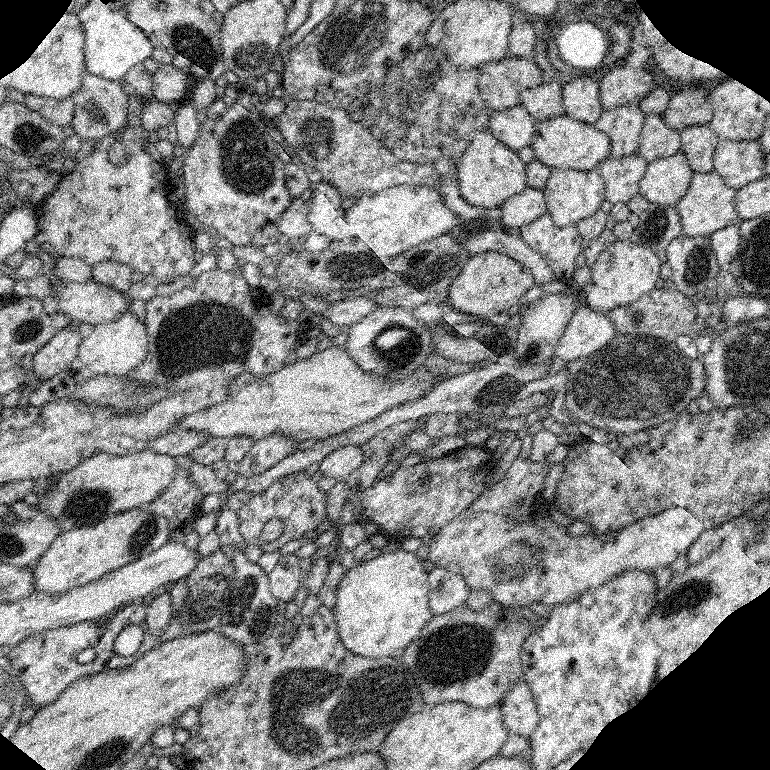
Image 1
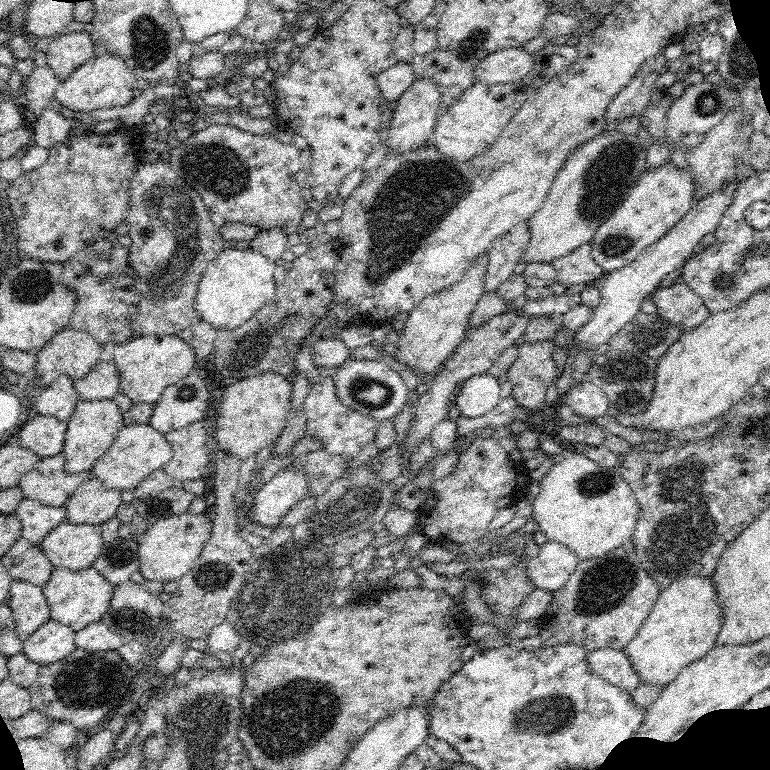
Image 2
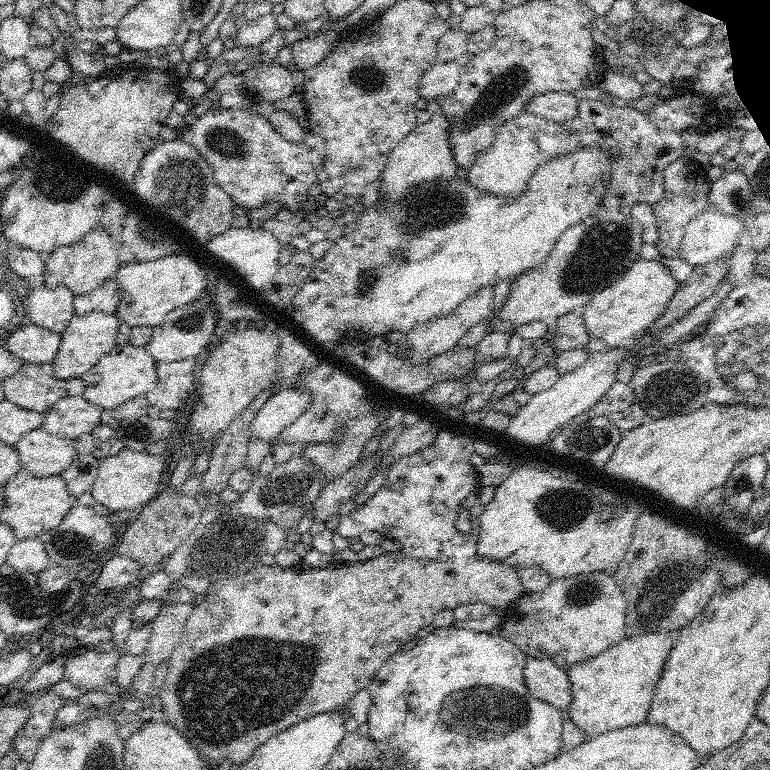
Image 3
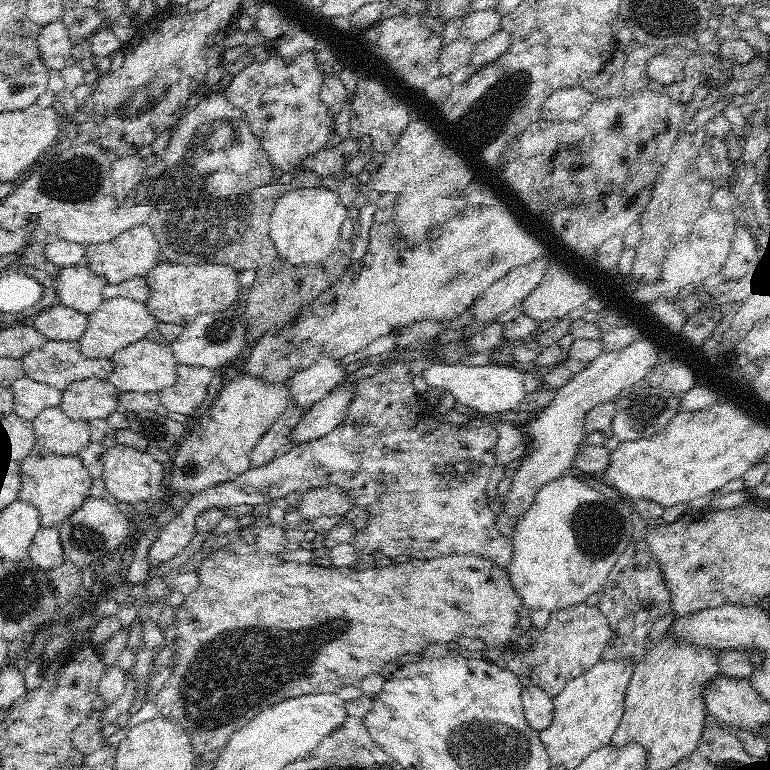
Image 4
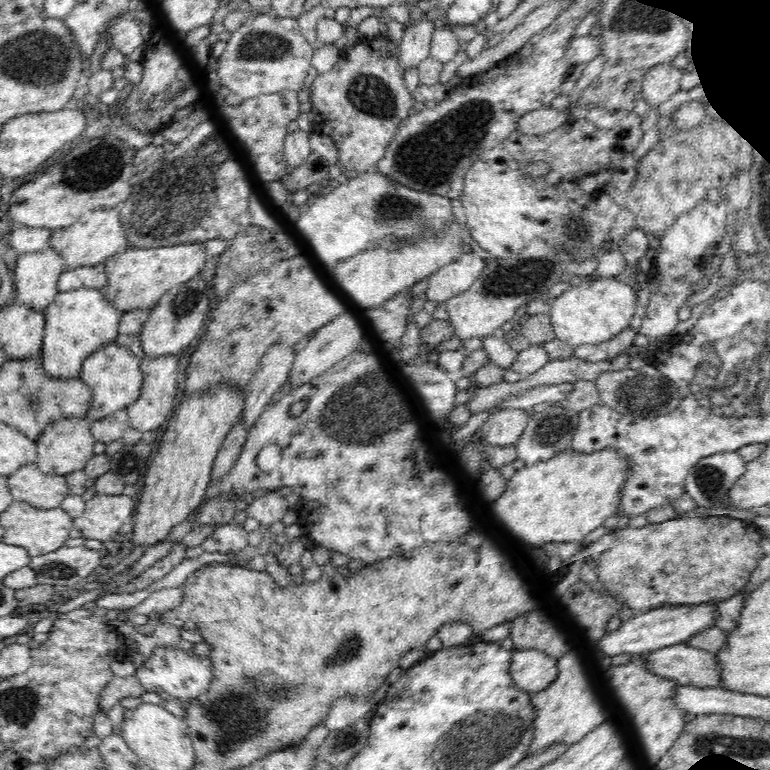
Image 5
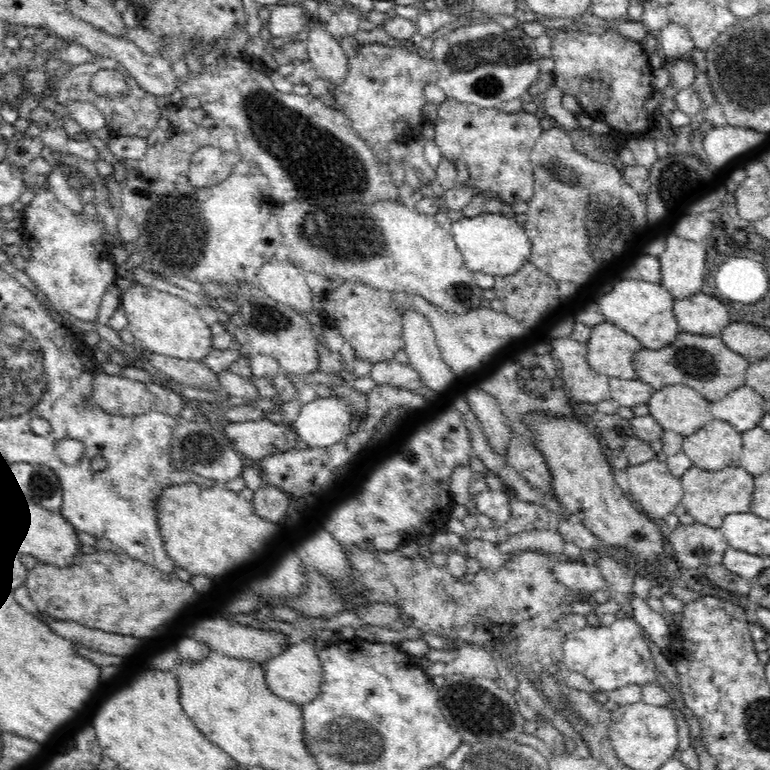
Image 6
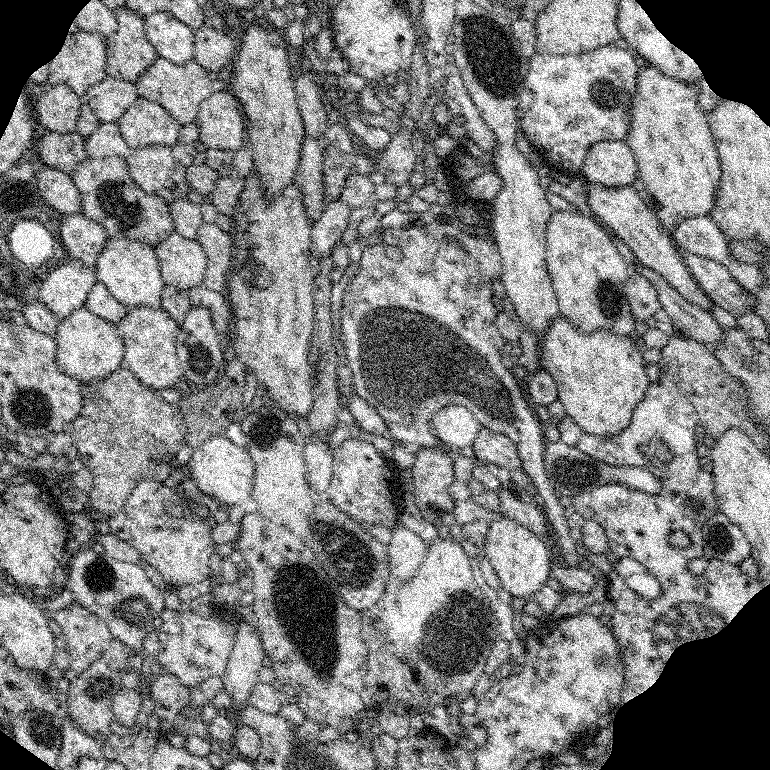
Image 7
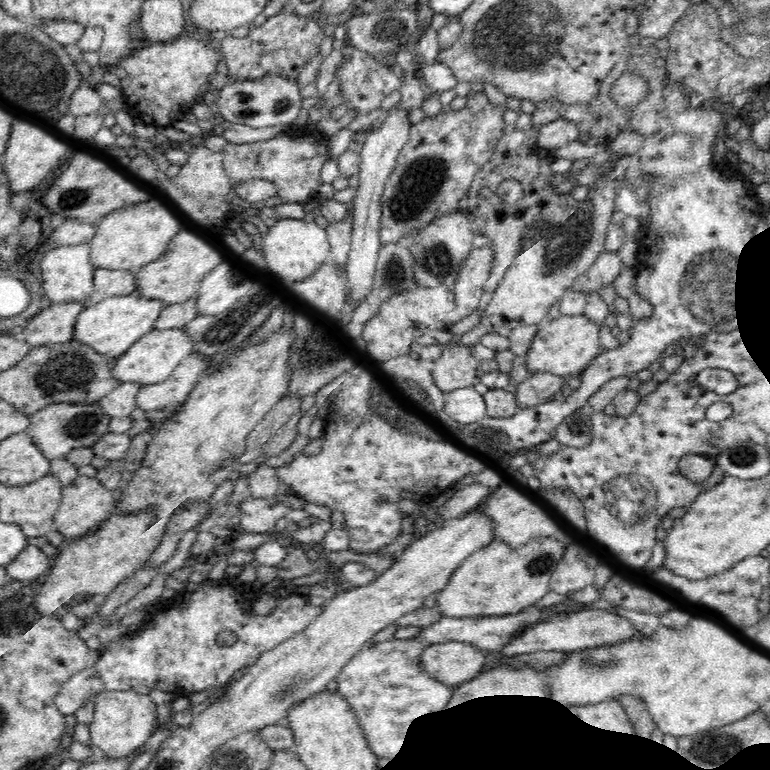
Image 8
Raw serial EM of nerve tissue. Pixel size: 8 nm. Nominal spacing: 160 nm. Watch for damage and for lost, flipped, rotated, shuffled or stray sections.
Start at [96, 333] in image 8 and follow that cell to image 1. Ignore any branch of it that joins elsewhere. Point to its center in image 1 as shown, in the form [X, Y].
[563, 143]

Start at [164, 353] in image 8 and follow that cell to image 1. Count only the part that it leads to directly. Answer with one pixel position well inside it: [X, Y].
[568, 196]

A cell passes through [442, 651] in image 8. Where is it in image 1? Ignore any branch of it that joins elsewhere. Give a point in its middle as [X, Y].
[519, 716]

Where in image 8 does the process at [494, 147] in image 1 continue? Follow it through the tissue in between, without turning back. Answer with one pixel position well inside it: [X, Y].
[175, 275]

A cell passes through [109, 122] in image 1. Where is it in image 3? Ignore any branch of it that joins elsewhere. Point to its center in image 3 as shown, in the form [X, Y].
[306, 5]

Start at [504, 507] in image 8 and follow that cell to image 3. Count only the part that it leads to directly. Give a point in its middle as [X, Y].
[668, 462]

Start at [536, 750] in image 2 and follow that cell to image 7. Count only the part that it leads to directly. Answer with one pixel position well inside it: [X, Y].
[569, 103]

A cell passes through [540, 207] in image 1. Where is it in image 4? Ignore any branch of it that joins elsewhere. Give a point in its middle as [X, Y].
[213, 340]

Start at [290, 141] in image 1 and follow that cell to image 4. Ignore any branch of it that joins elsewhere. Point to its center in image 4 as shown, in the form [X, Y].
[221, 209]

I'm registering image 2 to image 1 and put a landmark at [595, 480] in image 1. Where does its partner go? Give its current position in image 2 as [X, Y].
[409, 637]

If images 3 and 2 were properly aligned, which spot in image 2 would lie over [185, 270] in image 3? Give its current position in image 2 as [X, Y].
[175, 341]

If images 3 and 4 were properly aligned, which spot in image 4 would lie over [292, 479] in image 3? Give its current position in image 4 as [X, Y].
[312, 504]

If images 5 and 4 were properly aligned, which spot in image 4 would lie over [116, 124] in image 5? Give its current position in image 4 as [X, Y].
[98, 123]

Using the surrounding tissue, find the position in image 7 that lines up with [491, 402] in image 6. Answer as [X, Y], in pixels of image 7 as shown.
[305, 284]

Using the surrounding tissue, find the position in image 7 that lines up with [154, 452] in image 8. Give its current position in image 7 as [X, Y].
[244, 199]

